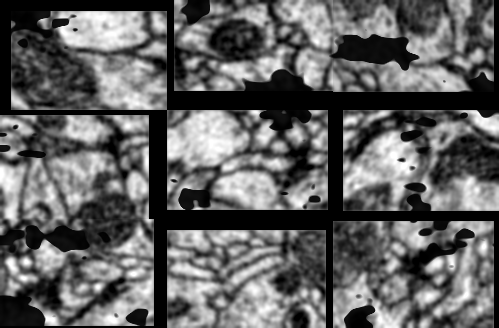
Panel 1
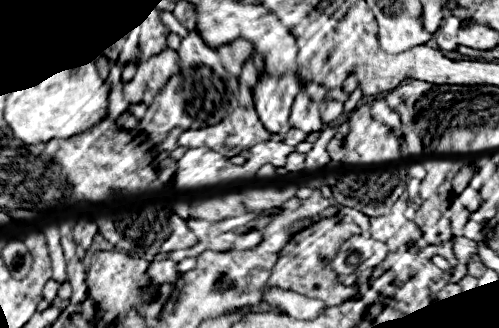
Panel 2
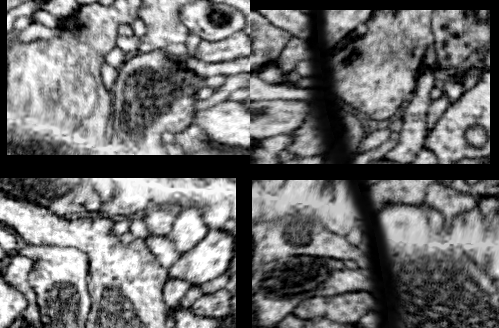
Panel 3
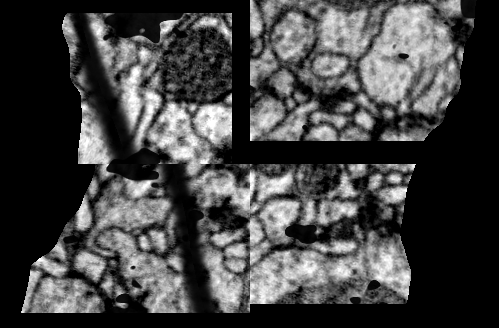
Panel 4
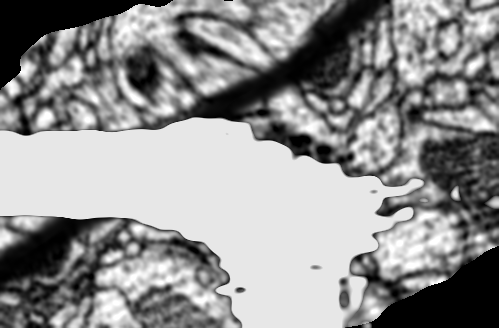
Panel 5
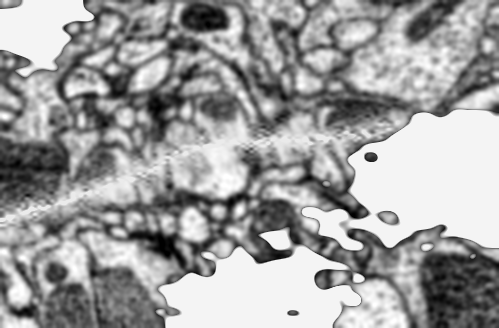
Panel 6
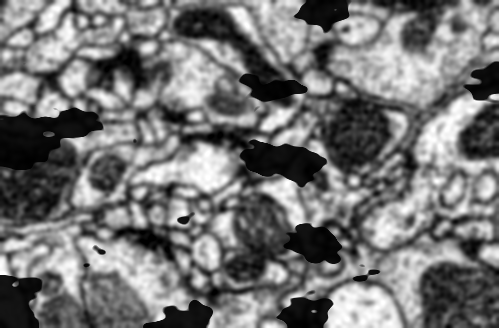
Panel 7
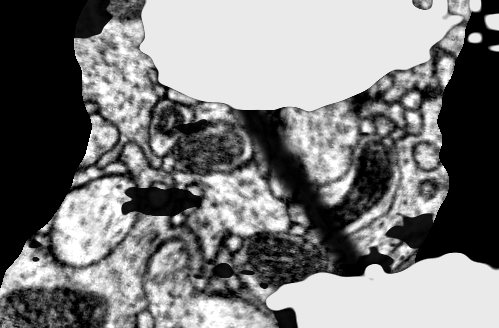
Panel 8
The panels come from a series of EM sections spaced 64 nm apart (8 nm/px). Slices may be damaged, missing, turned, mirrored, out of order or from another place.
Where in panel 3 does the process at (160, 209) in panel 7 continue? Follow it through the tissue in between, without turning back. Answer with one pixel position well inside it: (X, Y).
(160, 222)

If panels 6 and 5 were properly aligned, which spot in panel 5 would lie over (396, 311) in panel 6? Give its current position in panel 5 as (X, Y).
(433, 226)

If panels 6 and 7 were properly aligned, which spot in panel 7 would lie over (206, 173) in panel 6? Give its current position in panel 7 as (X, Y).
(198, 170)

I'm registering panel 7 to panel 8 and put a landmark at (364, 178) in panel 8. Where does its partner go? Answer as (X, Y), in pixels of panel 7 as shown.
(209, 35)

